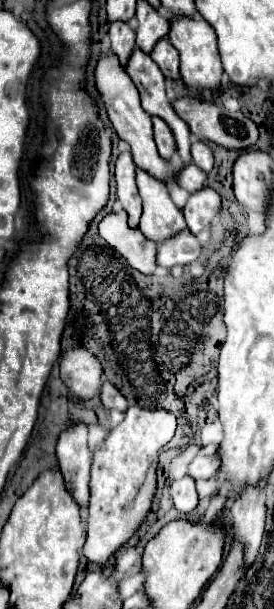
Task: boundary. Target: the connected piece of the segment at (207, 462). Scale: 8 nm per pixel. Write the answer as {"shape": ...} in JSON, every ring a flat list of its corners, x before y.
{"shape":[[205,445,199,449,195,459,187,467,187,475,193,479,209,479,215,475,219,461,217,461,217,445]]}

